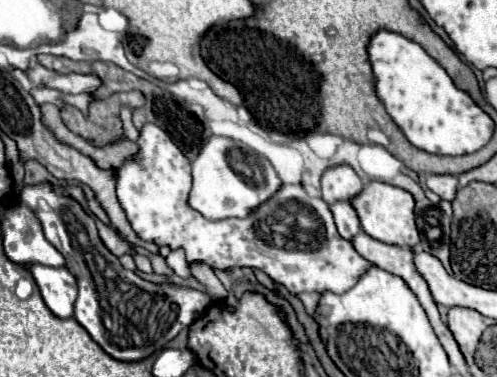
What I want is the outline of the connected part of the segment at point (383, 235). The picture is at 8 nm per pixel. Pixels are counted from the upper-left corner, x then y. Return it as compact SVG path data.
M369 182L357 196L353 196L351 206L355 208L361 228L375 240L381 240L385 244L397 244L397 246L415 246L419 242L419 232L415 226L415 200L413 196L397 186L385 184L385 182Z

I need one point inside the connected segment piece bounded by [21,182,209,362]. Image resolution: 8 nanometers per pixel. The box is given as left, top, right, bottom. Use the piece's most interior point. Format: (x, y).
(129, 318)

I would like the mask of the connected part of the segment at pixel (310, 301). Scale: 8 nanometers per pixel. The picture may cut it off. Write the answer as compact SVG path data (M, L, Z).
M311 292L311 293L301 293L300 299L303 303L306 313L309 315L313 315L313 312L315 311L315 308L317 307L317 304L319 302L320 294L317 292Z

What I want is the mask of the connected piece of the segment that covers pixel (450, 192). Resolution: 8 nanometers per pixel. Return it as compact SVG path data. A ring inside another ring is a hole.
M429 174L425 184L427 184L427 188L431 192L435 192L443 200L453 200L453 196L455 196L455 192L459 188L457 178L451 176L451 174Z

